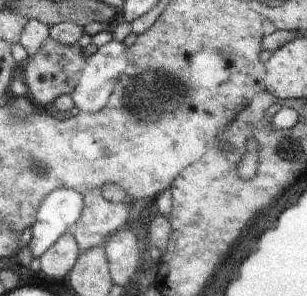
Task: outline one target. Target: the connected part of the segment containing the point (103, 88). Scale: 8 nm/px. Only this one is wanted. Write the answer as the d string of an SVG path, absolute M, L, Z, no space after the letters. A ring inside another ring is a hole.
M111 41L91 55L83 69L78 87L72 97L83 112L99 112L109 104L119 74L125 74L129 66L128 44Z

